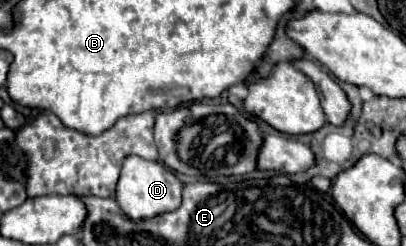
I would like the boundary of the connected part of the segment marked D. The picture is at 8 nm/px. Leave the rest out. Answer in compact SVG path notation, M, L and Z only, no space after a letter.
M129 155L123 161L121 177L115 189L115 199L127 217L135 221L151 219L155 215L175 211L181 205L181 189L183 189L183 183L173 175L173 171L169 171L159 161L147 161L143 157Z

